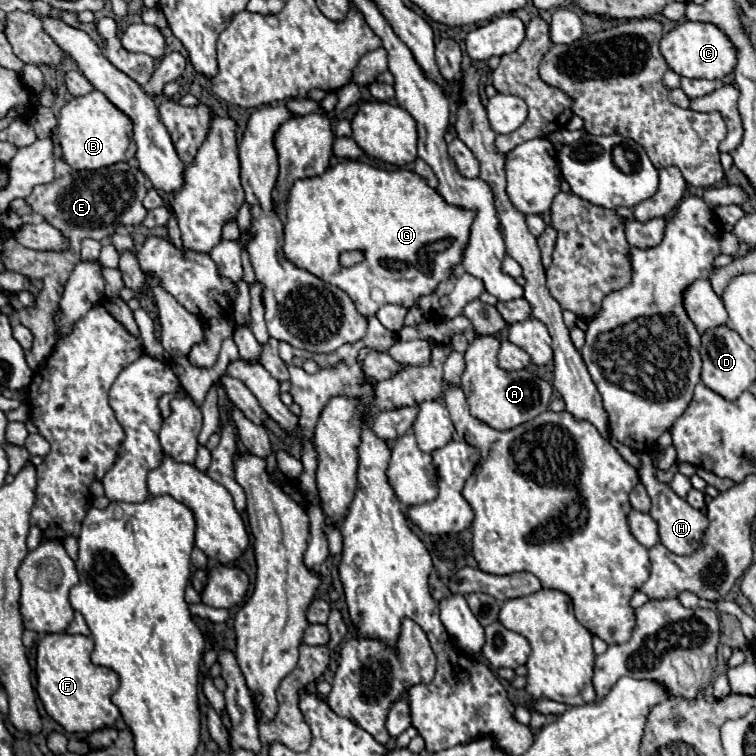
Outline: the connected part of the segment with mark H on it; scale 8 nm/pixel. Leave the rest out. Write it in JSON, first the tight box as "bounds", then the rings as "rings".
{"bounds":[638,452,708,556],"rings":[[[644,452],[644,454],[640,456],[638,474],[640,474],[640,482],[646,486],[646,492],[648,492],[650,500],[652,500],[650,516],[652,516],[652,518],[656,520],[656,524],[658,524],[660,542],[662,542],[670,552],[674,552],[674,554],[678,554],[678,556],[688,556],[688,554],[696,552],[696,548],[700,548],[700,540],[702,540],[702,536],[704,536],[704,532],[706,532],[706,528],[708,528],[708,518],[706,518],[700,510],[692,508],[684,498],[676,496],[674,490],[672,490],[668,484],[664,484],[664,482],[660,482],[660,480],[656,478],[656,466],[654,466],[654,456],[652,456],[652,454]]]}

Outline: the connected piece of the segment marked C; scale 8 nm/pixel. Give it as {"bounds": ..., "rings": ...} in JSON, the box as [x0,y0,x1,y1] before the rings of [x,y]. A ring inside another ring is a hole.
{"bounds":[660,22,736,80],"rings":[[[684,22],[676,24],[662,42],[660,50],[668,62],[668,66],[686,78],[706,78],[706,80],[722,80],[728,76],[736,66],[736,48],[732,40],[714,24],[708,22]]]}

